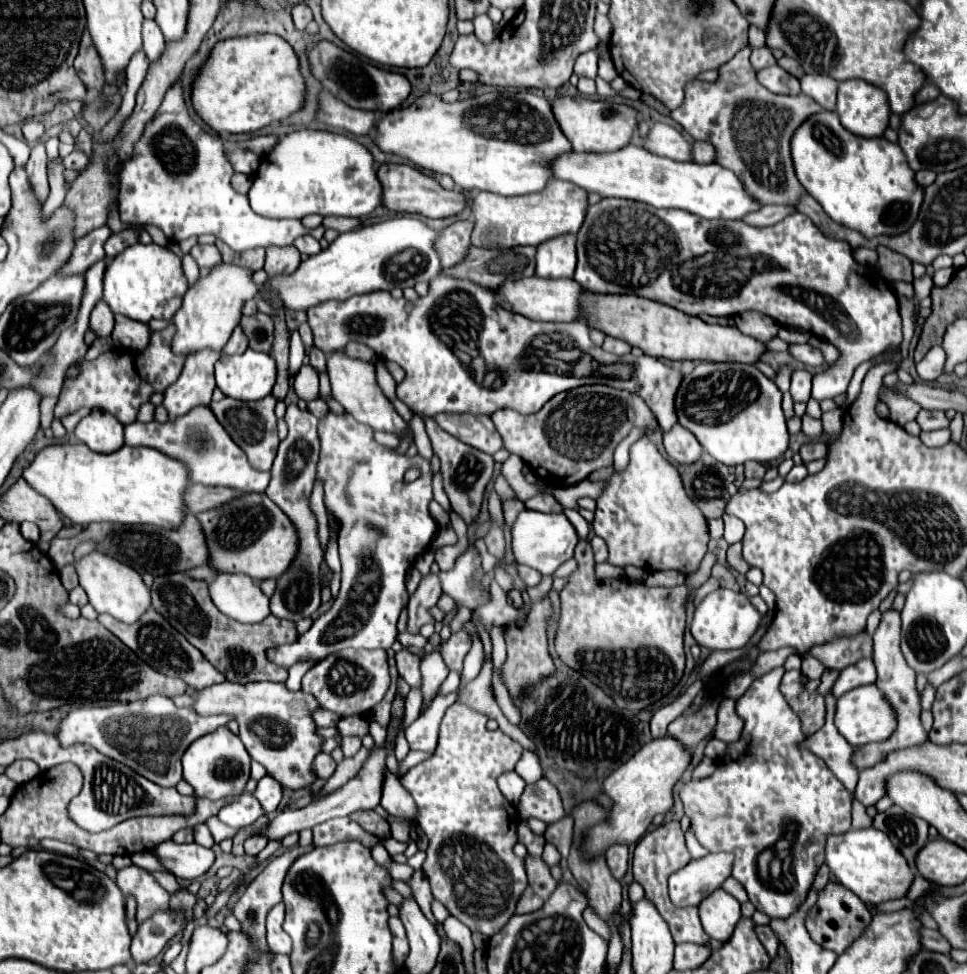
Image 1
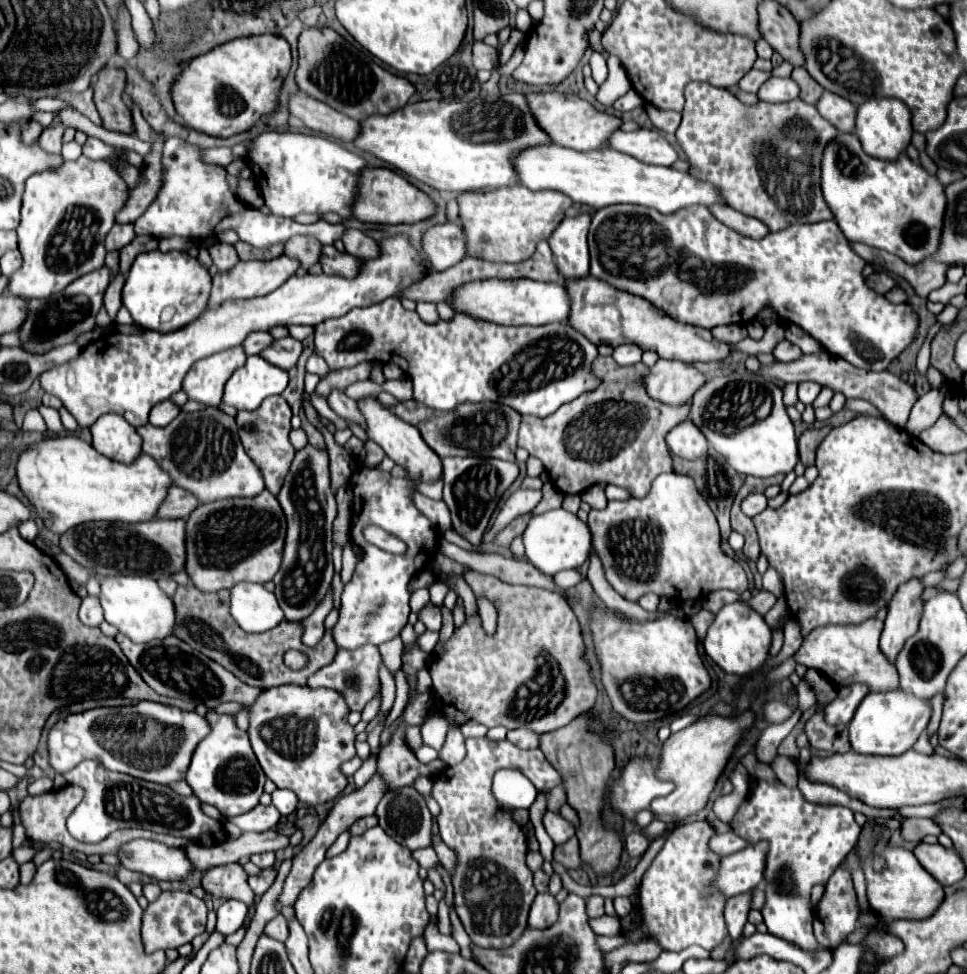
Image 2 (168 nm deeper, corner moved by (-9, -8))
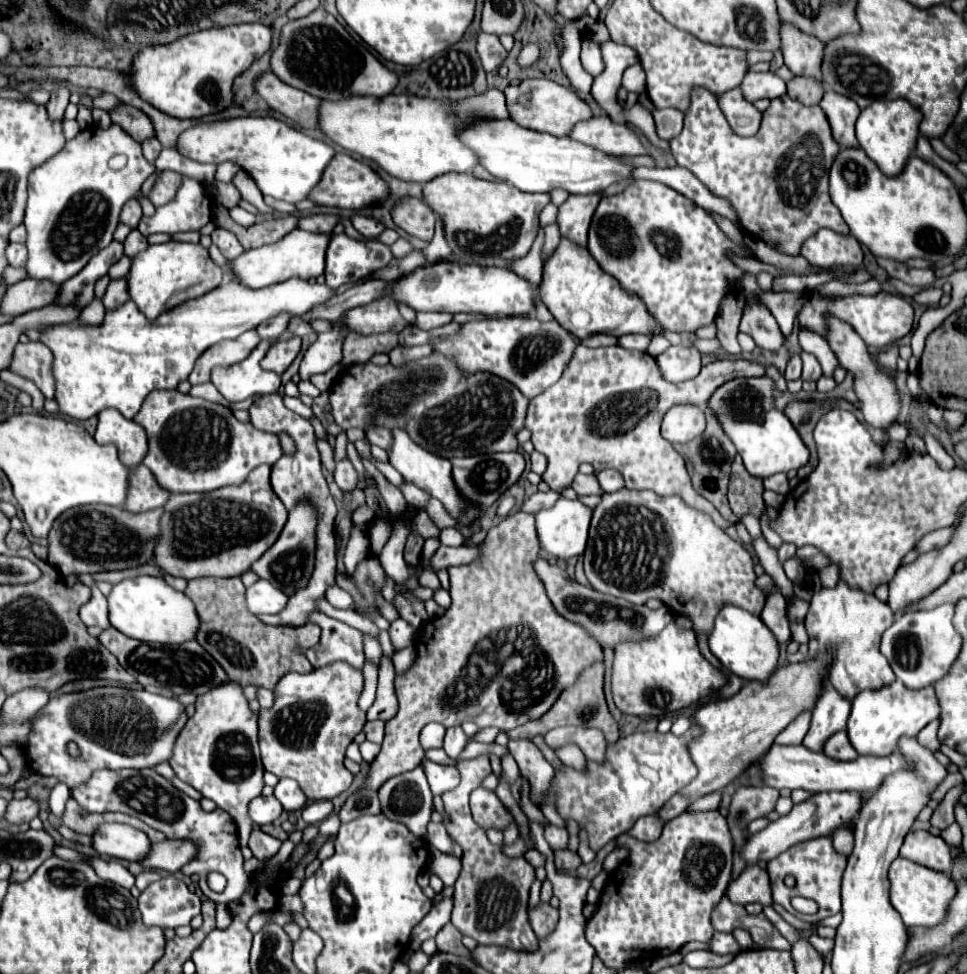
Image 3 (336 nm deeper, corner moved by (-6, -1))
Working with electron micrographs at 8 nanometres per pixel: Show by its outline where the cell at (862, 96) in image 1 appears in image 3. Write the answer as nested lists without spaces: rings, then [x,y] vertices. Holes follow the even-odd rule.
[[[897,99],[897,101],[877,101],[861,111],[857,119],[857,141],[861,149],[865,149],[867,157],[889,175],[901,173],[905,167],[905,161],[915,151],[917,137],[919,137],[919,123],[921,123],[921,111],[915,109],[909,101]]]

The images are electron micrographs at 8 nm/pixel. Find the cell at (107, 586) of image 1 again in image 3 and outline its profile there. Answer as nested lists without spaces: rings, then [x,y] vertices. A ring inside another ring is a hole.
[[[139,575],[133,579],[125,579],[113,587],[113,591],[109,593],[107,599],[109,599],[111,625],[133,639],[143,641],[143,643],[151,643],[151,645],[181,645],[185,641],[195,639],[195,635],[197,635],[199,621],[197,621],[197,611],[193,609],[193,601],[189,601],[189,597],[185,593],[169,587],[163,577]]]

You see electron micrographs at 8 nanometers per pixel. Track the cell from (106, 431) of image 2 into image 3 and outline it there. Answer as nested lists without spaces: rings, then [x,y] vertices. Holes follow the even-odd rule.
[[[105,409],[99,413],[95,441],[101,445],[113,443],[119,449],[119,457],[127,467],[137,467],[147,453],[145,429],[135,421],[121,417],[117,409]]]

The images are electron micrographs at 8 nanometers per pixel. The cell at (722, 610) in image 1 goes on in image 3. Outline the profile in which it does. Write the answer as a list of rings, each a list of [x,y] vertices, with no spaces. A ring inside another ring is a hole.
[[[727,605],[715,619],[715,627],[709,635],[711,653],[723,663],[725,669],[747,681],[765,681],[779,661],[779,643],[769,627],[755,615],[745,609]]]

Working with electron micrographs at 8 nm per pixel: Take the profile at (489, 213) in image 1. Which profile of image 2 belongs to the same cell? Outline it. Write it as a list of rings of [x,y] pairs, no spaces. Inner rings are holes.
[[[512,186],[490,192],[464,192],[458,194],[458,204],[468,256],[490,262],[522,262],[534,254],[540,240],[548,240],[552,236],[574,202],[562,192],[532,192],[524,186]]]

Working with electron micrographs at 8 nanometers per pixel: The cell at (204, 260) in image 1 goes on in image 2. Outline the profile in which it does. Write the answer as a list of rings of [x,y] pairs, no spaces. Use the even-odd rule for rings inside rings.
[[[214,242],[210,248],[208,248],[210,256],[212,256],[212,262],[214,266],[222,272],[222,270],[230,270],[236,262],[238,262],[238,256],[236,256],[236,250],[234,246],[230,244],[222,244],[222,242]]]

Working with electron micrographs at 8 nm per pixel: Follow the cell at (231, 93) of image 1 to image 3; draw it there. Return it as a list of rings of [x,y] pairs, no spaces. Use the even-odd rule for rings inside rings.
[[[229,25],[225,29],[205,29],[205,33],[191,33],[169,45],[149,45],[133,59],[133,69],[127,73],[129,85],[139,97],[159,111],[179,119],[199,119],[209,113],[219,113],[233,103],[233,79],[243,73],[257,57],[271,49],[271,29],[265,25]]]

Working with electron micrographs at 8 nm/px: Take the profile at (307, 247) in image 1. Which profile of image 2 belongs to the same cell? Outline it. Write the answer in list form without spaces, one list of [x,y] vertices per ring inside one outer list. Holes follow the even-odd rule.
[[[322,246],[320,254],[320,264],[326,274],[342,274],[342,276],[356,276],[360,260],[350,254],[340,254],[334,246]]]

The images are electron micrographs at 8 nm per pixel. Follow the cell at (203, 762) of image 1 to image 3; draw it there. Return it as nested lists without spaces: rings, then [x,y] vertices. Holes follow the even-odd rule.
[[[229,679],[219,689],[197,697],[197,713],[181,729],[169,765],[181,781],[189,783],[237,821],[239,843],[247,845],[253,829],[247,807],[261,795],[265,769],[257,745],[257,713],[249,709],[243,687],[237,681]]]

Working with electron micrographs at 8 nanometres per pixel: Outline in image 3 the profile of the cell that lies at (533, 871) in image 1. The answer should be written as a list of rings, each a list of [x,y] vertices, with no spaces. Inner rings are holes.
[[[539,903],[537,909],[531,909],[529,911],[529,921],[531,921],[531,927],[537,935],[537,939],[545,939],[547,933],[551,933],[559,921],[559,913],[557,909],[553,909],[549,903]]]

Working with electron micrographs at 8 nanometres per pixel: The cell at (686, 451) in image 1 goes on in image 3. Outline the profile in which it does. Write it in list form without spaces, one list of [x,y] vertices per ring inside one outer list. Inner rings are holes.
[[[677,405],[665,413],[661,435],[671,443],[687,443],[705,429],[705,413],[697,405]]]

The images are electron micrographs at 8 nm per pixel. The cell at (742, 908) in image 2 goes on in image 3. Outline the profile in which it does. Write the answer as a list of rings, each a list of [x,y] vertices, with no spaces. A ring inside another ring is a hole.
[[[755,865],[753,869],[745,869],[727,889],[727,895],[733,903],[761,903],[761,905],[773,905],[771,899],[771,885],[769,875],[763,867]]]

